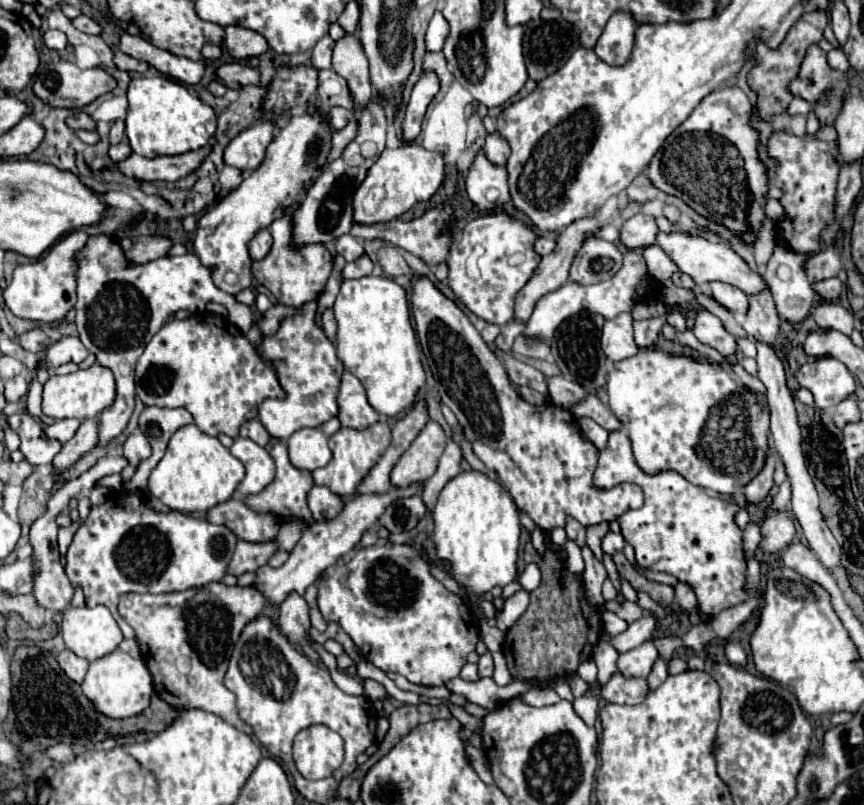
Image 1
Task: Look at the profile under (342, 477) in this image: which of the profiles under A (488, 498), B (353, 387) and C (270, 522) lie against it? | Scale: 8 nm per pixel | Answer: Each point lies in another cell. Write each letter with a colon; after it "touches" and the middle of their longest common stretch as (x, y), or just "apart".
A: apart
B: touches (361, 429)
C: apart

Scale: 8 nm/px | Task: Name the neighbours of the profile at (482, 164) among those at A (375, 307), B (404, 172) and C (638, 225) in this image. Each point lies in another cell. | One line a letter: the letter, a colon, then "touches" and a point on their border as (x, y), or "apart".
A: apart
B: apart
C: apart

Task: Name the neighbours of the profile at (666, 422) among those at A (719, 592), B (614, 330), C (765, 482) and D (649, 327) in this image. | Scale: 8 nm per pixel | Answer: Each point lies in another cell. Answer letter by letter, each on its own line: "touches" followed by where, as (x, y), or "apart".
A: touches (660, 471)
B: touches (626, 357)
C: touches (758, 471)
D: touches (646, 347)

